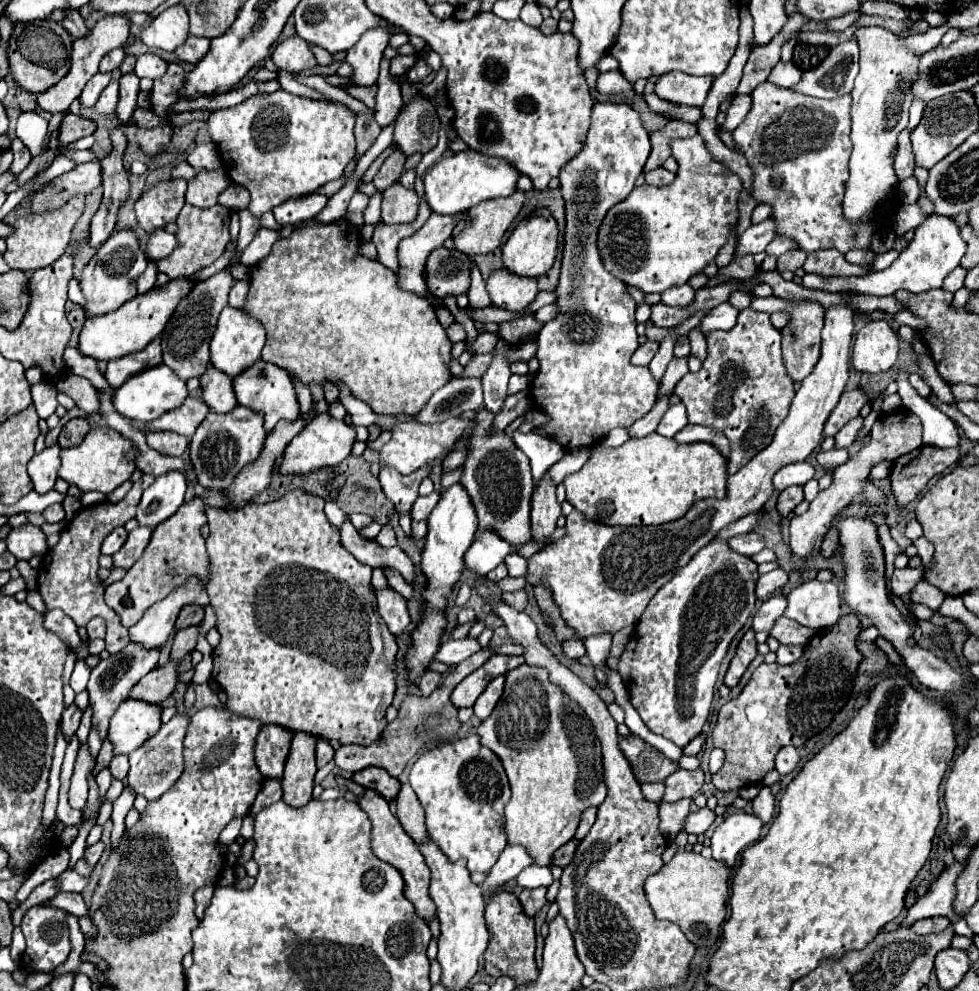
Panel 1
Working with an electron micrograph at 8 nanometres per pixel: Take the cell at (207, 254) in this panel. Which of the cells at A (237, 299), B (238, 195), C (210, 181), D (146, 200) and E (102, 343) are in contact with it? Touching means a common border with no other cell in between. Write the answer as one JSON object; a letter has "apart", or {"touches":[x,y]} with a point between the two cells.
{"A":"apart","B":{"touches":[224,207]},"C":{"touches":[200,208]},"D":{"touches":[179,213]},"E":{"touches":[179,277]}}

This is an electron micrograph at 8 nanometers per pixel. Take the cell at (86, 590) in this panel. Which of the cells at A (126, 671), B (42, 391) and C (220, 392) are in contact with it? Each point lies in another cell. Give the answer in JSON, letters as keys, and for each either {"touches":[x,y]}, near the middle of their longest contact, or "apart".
{"A":{"touches":[120,650]},"B":"apart","C":"apart"}

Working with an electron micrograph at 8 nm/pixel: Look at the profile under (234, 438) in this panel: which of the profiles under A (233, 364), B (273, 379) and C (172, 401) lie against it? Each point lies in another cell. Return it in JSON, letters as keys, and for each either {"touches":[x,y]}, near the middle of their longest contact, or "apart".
{"A":"apart","B":{"touches":[258,413]},"C":"apart"}

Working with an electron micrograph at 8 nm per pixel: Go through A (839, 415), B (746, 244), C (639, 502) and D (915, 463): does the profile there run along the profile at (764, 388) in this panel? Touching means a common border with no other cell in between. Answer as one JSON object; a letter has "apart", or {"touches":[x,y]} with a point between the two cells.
{"A":"apart","B":"apart","C":{"touches":[726,467]},"D":"apart"}

